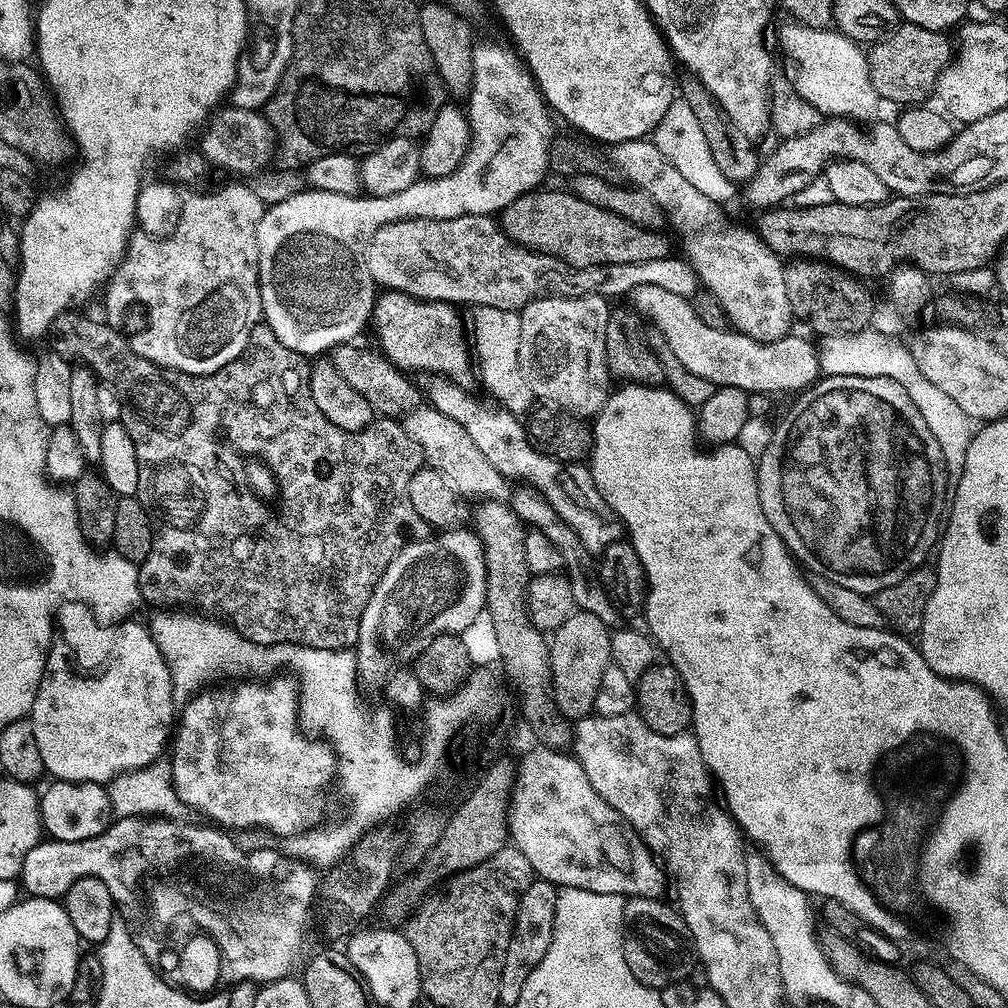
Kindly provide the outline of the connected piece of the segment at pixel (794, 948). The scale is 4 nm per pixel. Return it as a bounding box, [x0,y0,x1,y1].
[748,858,853,1005]

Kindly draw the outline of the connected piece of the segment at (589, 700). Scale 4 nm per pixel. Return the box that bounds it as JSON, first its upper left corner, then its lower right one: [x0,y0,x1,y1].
[550,611,612,722]

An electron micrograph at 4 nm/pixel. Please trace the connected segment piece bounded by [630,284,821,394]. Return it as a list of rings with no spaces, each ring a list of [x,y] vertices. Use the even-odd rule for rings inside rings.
[[[638,286],[630,293],[630,304],[645,321],[652,320],[653,326],[660,331],[659,339],[674,350],[674,358],[678,358],[686,370],[719,387],[740,387],[747,393],[796,394],[821,375],[817,345],[797,334],[765,342],[755,336],[743,336],[741,332],[727,327],[714,330],[714,326],[706,326],[706,322],[694,314],[689,297],[670,294],[670,290],[662,290],[662,286]]]

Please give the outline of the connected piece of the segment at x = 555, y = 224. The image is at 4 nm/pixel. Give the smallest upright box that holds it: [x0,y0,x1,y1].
[498,190,673,268]

